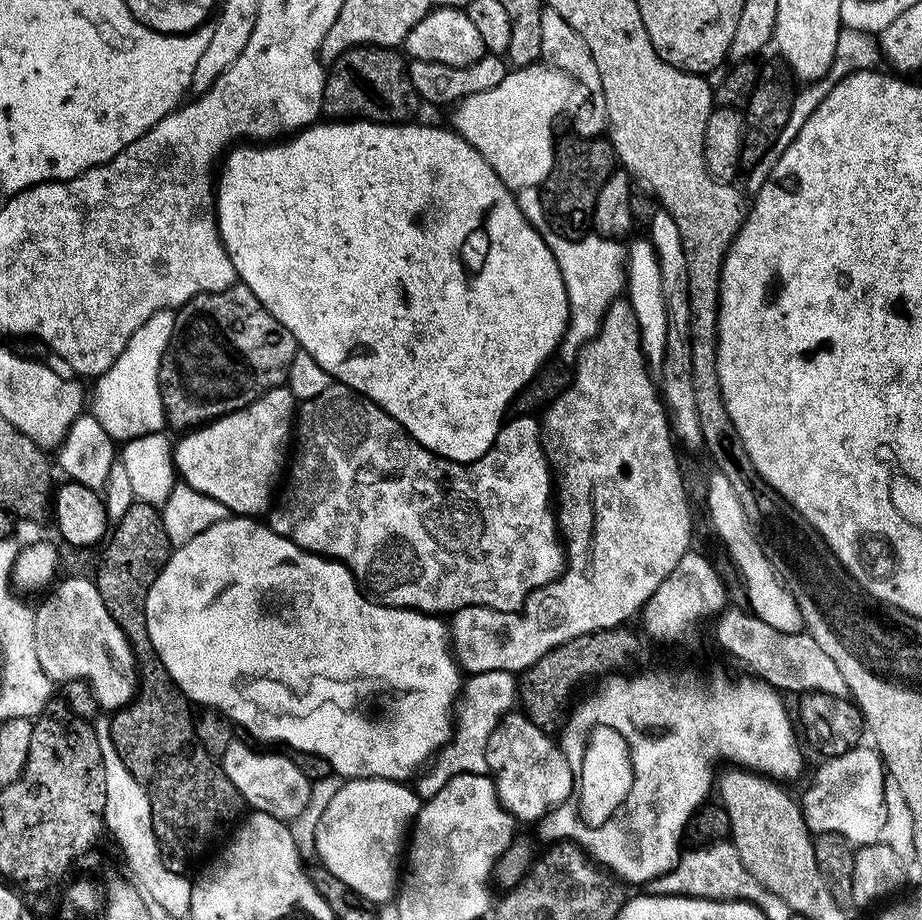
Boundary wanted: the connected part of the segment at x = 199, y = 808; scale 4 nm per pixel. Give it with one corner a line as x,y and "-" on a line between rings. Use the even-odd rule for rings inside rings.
132,502
132,505
121,514
112,537
106,540
103,541
104,549
100,552
100,561
97,562
94,573
96,589
98,594
102,594
106,610
116,620
120,629
128,635
128,640
132,643
132,653
142,656
144,660
144,665
138,669
138,683
143,686
144,694
136,692
130,703
113,715
116,717
112,720
110,733
113,736
114,746
117,747
126,770
148,791
152,802
153,828
163,851
176,860
196,860
204,855
207,857
217,847
216,839
219,836
227,837
233,825
241,819
242,801
234,782
226,778
217,757
208,755
208,751
202,745
194,742
193,709
190,707
190,701
170,678
166,666
160,661
150,642
144,625
144,599
148,587
154,582
154,578
170,555
168,536
165,535
161,524
161,513
149,503

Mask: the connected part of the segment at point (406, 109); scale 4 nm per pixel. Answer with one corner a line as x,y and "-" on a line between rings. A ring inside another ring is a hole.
346,48
331,61
324,77
323,115
340,122
368,120
372,124
406,124
415,117
412,115
421,104
420,95
410,82
405,57
396,48

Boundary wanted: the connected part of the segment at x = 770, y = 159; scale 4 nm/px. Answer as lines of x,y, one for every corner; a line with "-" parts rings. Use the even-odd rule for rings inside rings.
848,28
841,29
831,68
828,70
826,76
801,87
800,89
802,90
797,95
793,95
788,122
786,122
784,128
780,130
778,138
770,148
768,148
761,160
758,161
752,169
747,171
746,176
748,176
749,189
755,192
762,188
766,178
769,177
769,174
773,172
774,166
777,165
778,159
786,152
787,146
790,146
790,143
798,136
798,131
802,130
802,126
806,124
806,119
810,118
810,114
817,109
817,106
826,98
838,81
844,79
852,72
873,71
879,65
877,63
881,63
881,60
882,53
879,48
879,43
869,33

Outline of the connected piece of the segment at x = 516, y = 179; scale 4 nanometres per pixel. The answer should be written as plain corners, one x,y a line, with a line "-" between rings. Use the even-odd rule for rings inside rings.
545,62
527,64
525,68
509,70
494,90
470,94
455,105
451,127
494,166
494,174
502,178
506,187
539,189
550,174
557,146
557,141
552,140
552,127
558,124
556,108
565,104
564,96
568,96
566,76

